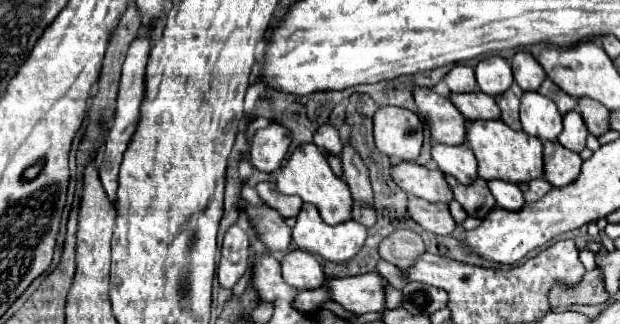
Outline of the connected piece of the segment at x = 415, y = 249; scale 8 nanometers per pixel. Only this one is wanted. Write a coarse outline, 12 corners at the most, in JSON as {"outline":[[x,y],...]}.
{"outline":[[393,231],[379,243],[381,259],[409,271],[425,253],[419,233]]}

